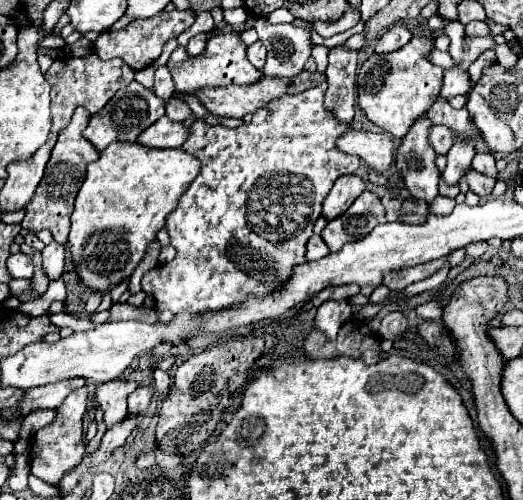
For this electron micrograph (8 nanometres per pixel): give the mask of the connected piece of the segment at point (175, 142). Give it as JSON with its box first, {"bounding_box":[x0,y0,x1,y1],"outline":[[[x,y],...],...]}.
{"bounding_box":[137,117,189,149],"outline":[[[161,117],[149,129],[145,129],[137,141],[145,147],[169,149],[169,147],[181,147],[187,137],[189,137],[189,127],[185,127],[181,121],[171,121],[167,117]]]}

